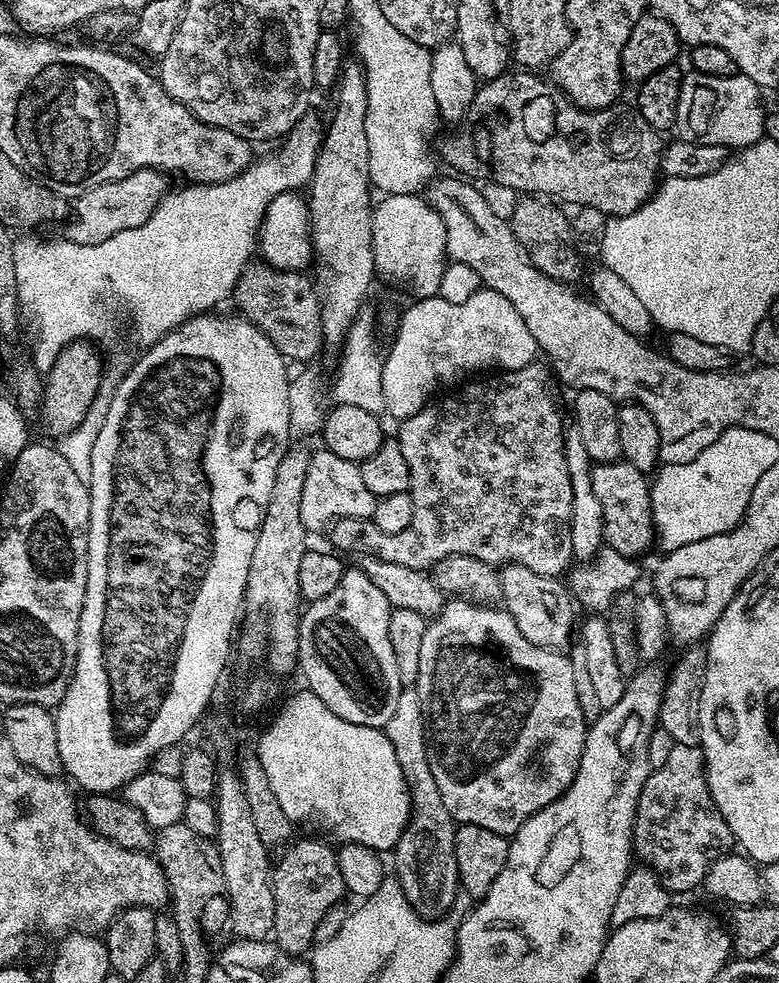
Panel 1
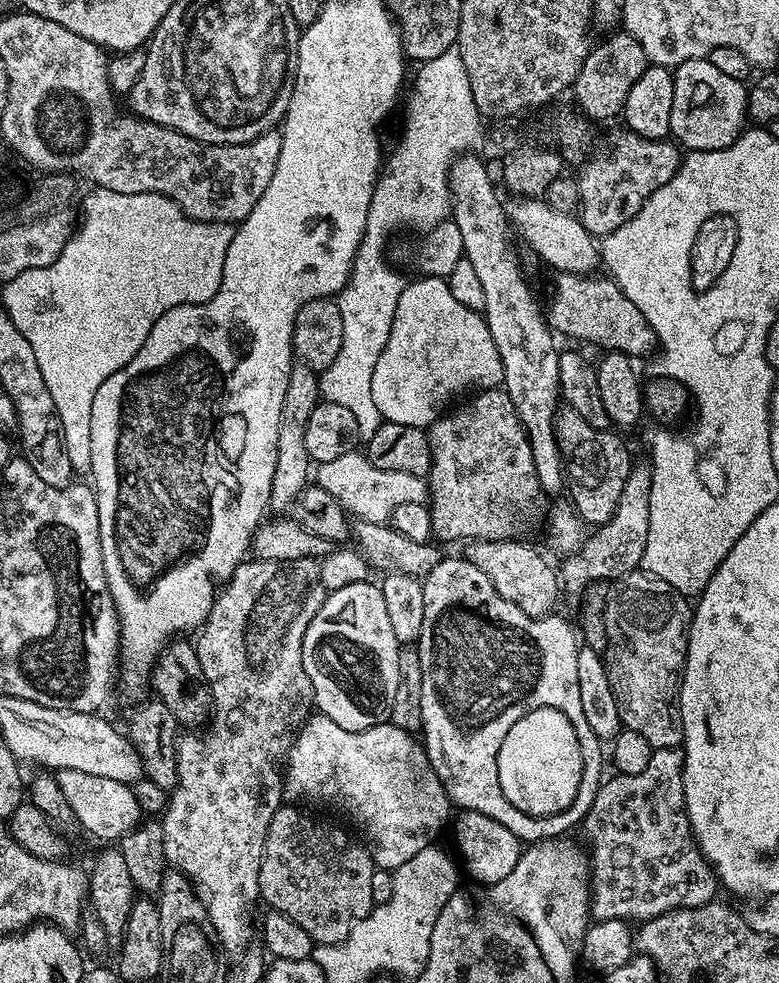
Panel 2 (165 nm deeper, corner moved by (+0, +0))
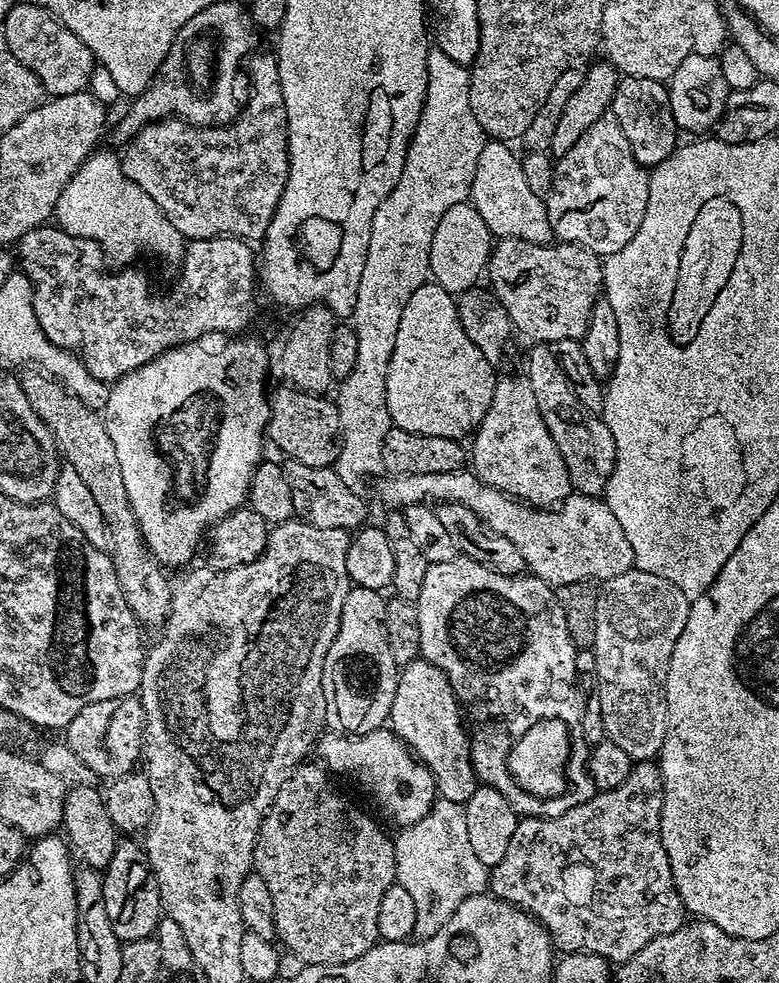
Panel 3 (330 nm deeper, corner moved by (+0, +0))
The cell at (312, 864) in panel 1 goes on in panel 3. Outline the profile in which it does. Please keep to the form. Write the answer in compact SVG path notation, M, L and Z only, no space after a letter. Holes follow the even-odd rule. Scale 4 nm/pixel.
M301 763L290 774L290 778L278 790L274 802L269 806L264 821L260 824L260 833L256 839L256 848L252 851L254 872L266 882L267 889L273 899L274 922L276 923L276 936L279 943L289 953L298 955L305 964L338 964L343 966L346 962L354 962L354 958L362 958L366 950L373 948L381 939L378 930L378 908L382 896L392 884L396 883L396 845L391 835L387 836L362 809L351 804L346 797L340 796L338 789L332 785L333 777L319 763Z

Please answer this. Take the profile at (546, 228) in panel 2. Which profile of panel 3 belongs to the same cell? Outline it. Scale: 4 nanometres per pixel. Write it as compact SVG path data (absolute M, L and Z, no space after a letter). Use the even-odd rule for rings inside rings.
M489 139L485 143L482 154L478 154L470 202L478 214L482 214L482 222L486 222L493 237L502 240L522 238L535 244L553 243L547 203L530 190L523 173L521 157L515 156L508 148L511 147L503 140Z

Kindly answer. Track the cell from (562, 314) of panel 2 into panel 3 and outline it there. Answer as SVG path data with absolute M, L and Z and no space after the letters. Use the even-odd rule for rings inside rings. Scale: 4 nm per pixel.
M522 238L497 239L492 245L492 256L488 260L486 280L493 294L498 298L498 302L502 302L502 306L506 306L506 314L510 318L513 329L515 329L519 335L521 332L521 334L528 339L528 342L539 342L549 346L555 346L558 342L562 342L563 340L581 341L584 339L586 326L590 322L590 310L594 310L597 300L601 299L602 296L602 289L604 287L604 266L601 257L594 255L590 250L586 250L577 244L566 244L563 242L535 244L534 242L526 242Z

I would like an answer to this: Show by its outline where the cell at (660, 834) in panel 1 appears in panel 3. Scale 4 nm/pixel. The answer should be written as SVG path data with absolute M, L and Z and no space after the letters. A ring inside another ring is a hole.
M642 760L633 763L630 778L626 778L626 782L622 782L622 786L614 786L614 790L605 792L597 791L596 795L590 797L588 801L584 801L572 809L567 809L566 814L558 814L554 818L526 816L517 819L514 835L510 837L510 846L506 849L502 862L498 862L490 869L491 895L516 905L524 912L529 912L535 920L539 920L540 925L547 930L548 937L552 939L552 947L557 953L589 952L598 954L610 962L623 962L630 959L634 954L638 954L638 950L642 950L642 946L646 946L646 942L650 942L662 934L670 934L686 923L686 909L676 889L676 883L670 870L670 858L666 854L666 846L662 842L660 833L663 805L664 783L659 763L656 760Z

